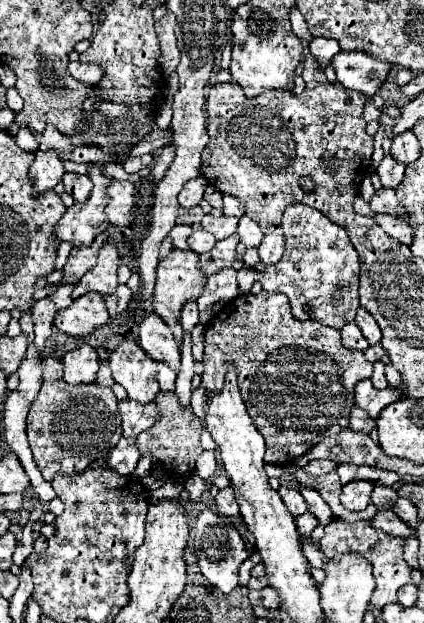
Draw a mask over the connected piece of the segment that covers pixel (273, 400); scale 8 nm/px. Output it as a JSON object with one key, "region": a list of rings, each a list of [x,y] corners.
{"region":[[[240,294],[230,300],[206,326],[204,354],[230,354],[236,364],[238,386],[248,410],[248,416],[256,424],[258,432],[266,440],[264,460],[270,464],[286,464],[302,456],[312,444],[324,440],[324,436],[336,434],[348,426],[350,408],[354,406],[354,384],[372,376],[372,364],[362,352],[348,350],[340,342],[336,328],[318,324],[316,320],[298,322],[290,314],[290,304],[284,294]]]}

